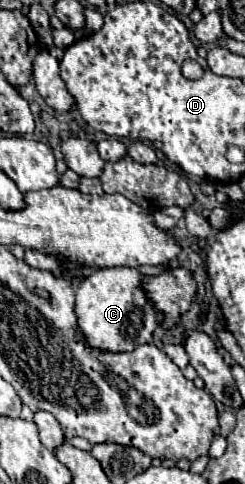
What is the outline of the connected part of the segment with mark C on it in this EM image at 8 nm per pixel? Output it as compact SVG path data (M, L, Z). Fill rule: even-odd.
M104 268L76 284L74 312L86 346L102 352L130 352L152 342L152 332L158 326L158 312L148 302L140 282L142 274L136 268Z

